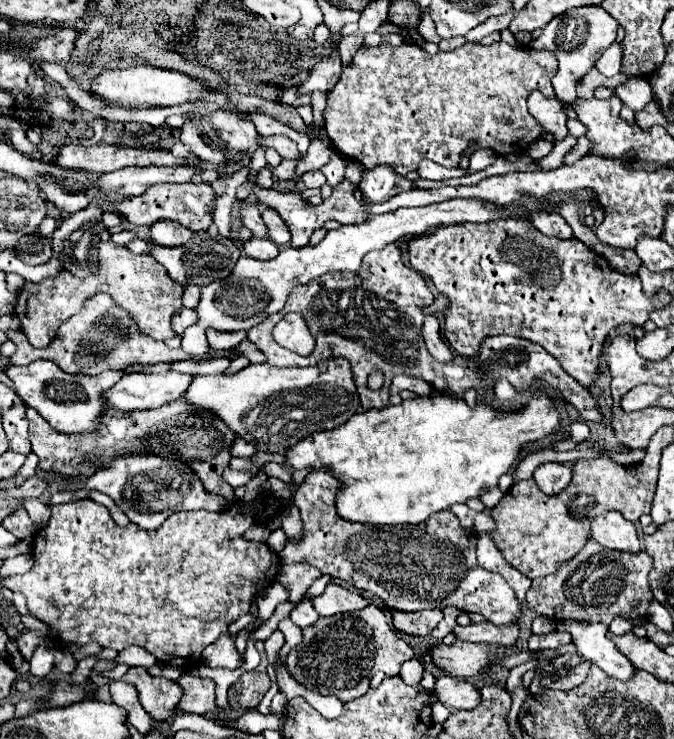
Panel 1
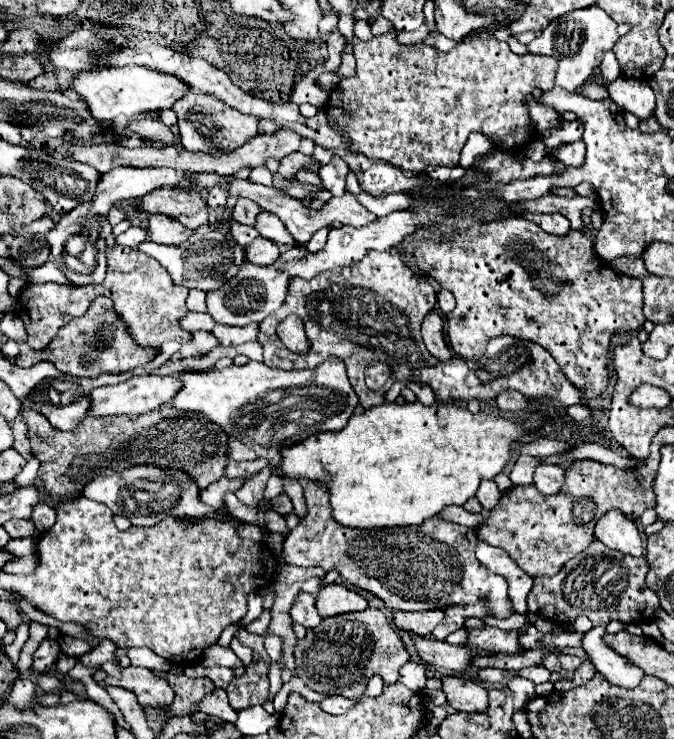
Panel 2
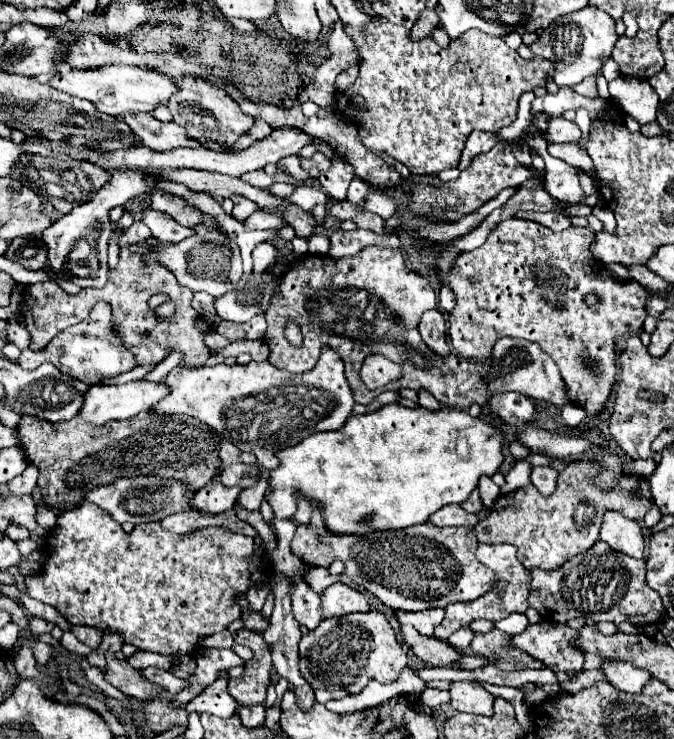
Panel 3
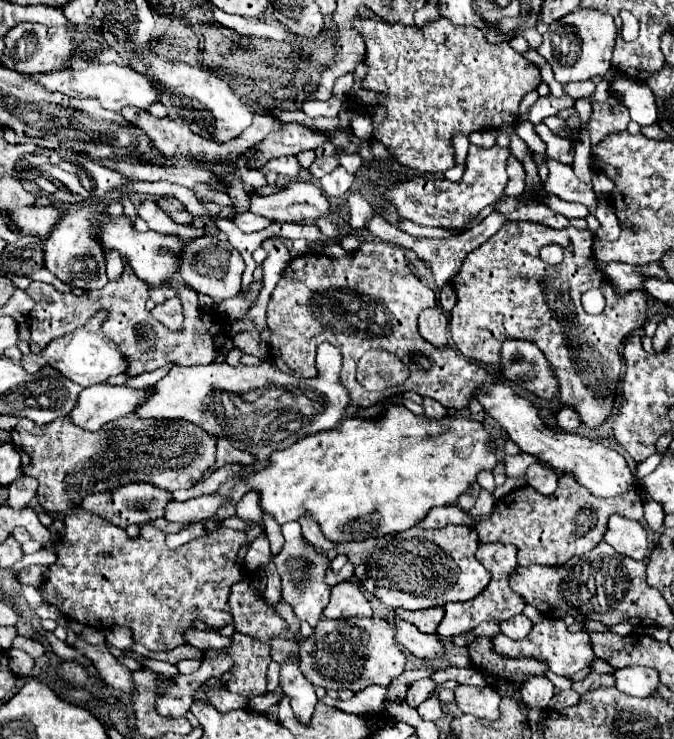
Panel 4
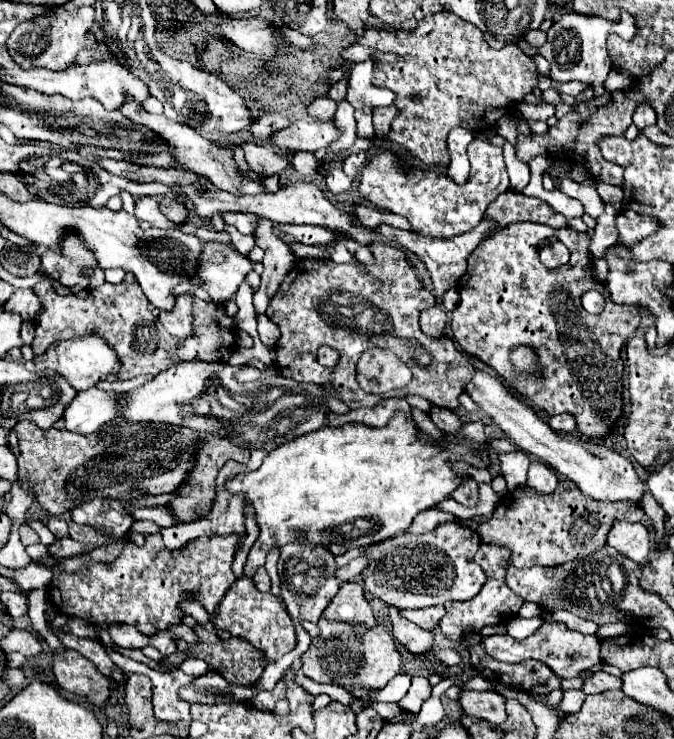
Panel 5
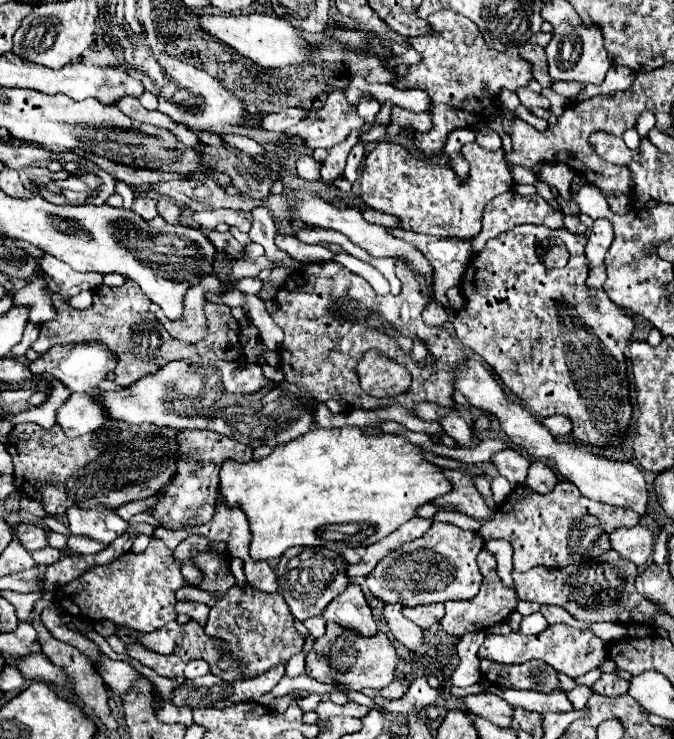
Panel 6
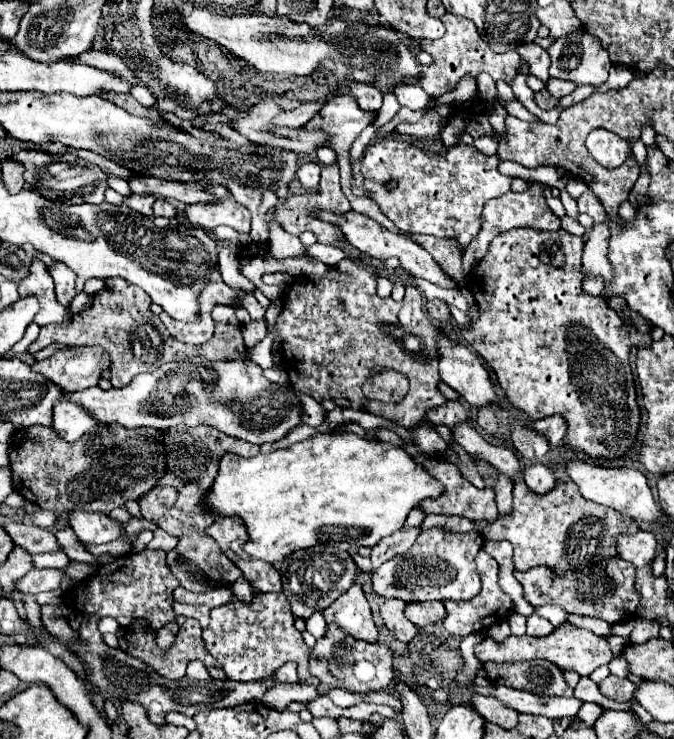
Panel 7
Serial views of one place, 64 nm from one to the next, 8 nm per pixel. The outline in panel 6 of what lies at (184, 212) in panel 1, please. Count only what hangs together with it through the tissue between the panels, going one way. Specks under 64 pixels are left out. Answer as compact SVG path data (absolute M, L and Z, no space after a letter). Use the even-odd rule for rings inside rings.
M158 198L158 214L170 224L178 224L182 210L170 198Z

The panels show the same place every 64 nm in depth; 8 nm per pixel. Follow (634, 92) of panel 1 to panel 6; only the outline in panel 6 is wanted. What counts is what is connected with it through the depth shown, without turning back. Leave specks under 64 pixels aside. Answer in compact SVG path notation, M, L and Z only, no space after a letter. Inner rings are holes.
M644 112L644 114L638 118L638 126L636 126L640 138L648 138L648 132L654 128L654 124L656 124L654 114L652 114L652 112Z

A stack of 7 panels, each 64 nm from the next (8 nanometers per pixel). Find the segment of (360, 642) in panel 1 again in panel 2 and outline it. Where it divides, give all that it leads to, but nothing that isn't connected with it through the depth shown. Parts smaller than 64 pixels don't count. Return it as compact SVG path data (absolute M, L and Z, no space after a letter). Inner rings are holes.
M378 608L324 618L318 628L308 630L306 638L296 644L294 656L296 672L308 688L346 698L360 696L374 674L380 674L384 682L396 682L398 670L410 660L402 640Z

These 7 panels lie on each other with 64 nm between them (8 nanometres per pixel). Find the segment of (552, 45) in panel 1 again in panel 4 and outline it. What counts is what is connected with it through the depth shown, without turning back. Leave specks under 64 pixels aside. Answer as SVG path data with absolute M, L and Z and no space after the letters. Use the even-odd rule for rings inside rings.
M578 8L548 26L548 30L544 32L544 42L536 52L550 62L556 80L592 80L606 76L606 72L610 70L612 46L616 36L618 32L612 16L598 10Z

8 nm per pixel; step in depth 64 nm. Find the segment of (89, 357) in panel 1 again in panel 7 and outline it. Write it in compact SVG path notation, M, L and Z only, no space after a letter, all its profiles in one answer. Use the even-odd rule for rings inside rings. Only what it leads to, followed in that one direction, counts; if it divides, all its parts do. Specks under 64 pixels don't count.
M80 346L58 350L48 360L34 362L34 372L44 374L64 392L78 392L96 386L102 370L106 370L108 366L110 358L104 350L92 346Z

